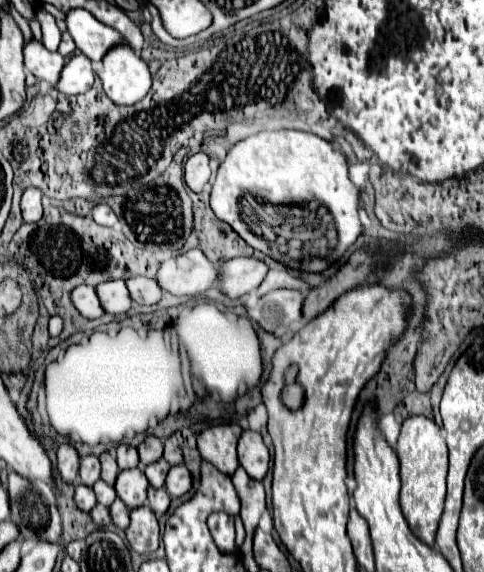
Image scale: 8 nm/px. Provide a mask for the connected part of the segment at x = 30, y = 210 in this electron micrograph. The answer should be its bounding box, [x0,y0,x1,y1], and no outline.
[22,188,42,224]

